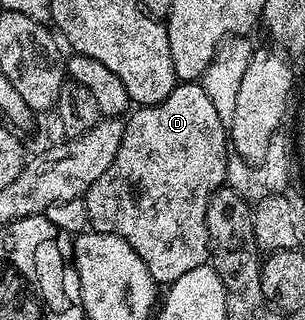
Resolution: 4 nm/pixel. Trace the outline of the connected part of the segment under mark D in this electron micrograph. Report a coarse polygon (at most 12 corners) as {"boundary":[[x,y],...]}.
{"boundary":[[202,82],[130,112],[85,198],[156,284],[208,262],[229,131]]}

